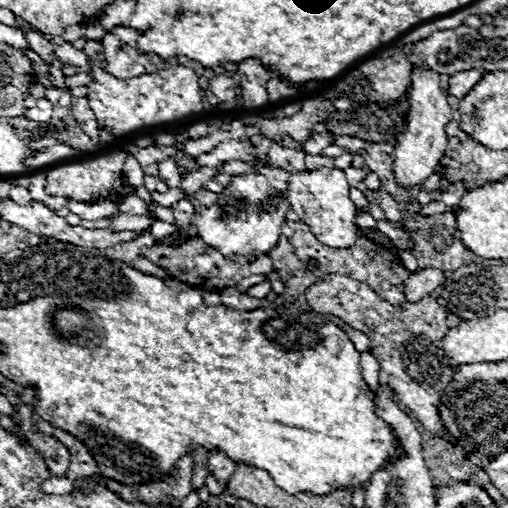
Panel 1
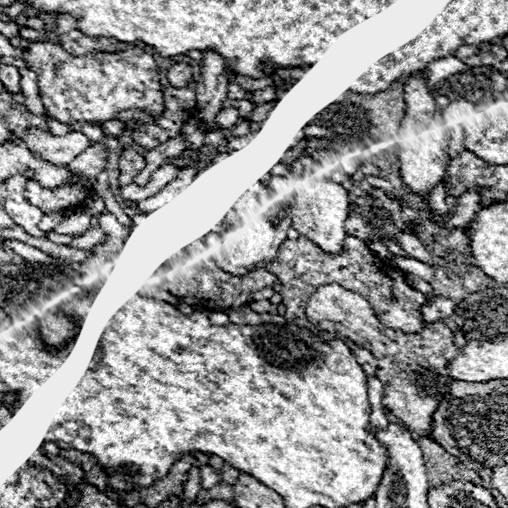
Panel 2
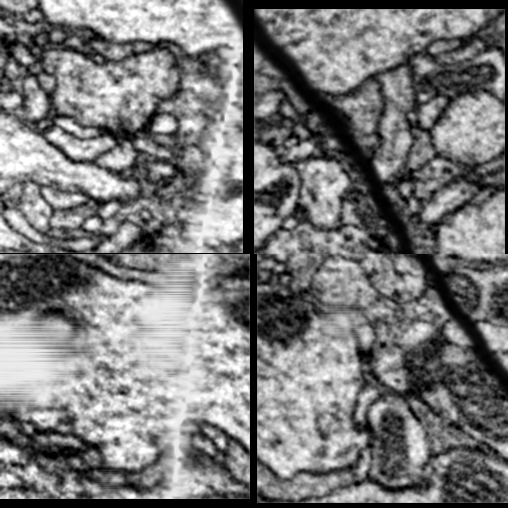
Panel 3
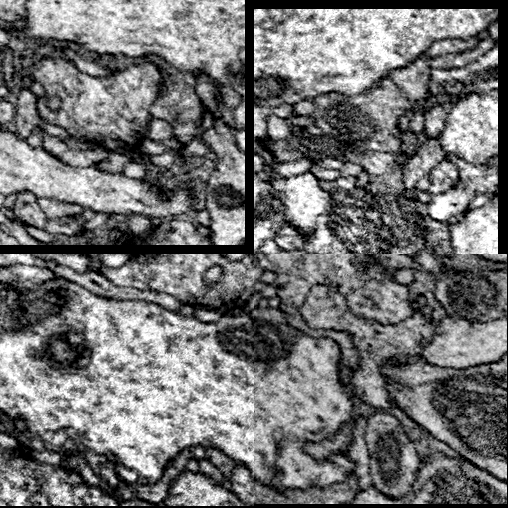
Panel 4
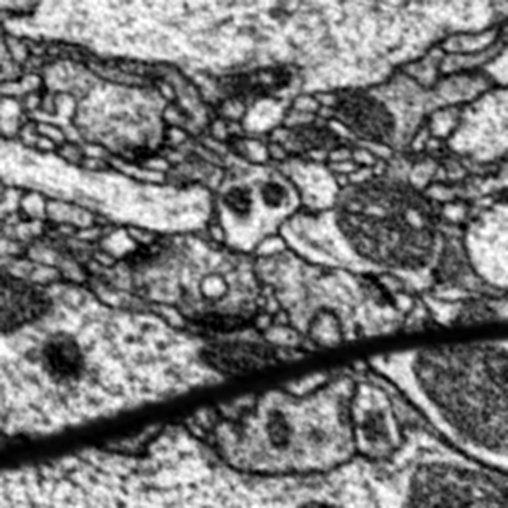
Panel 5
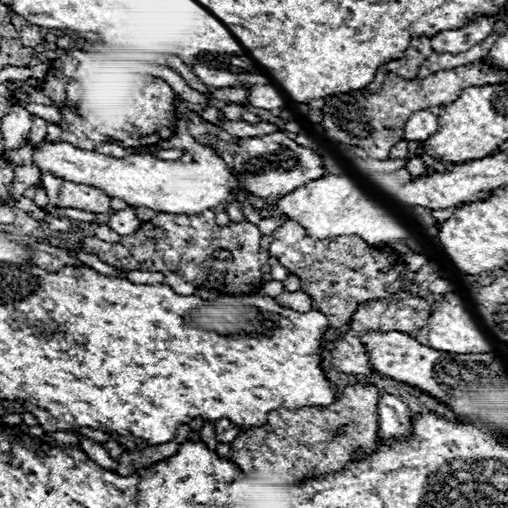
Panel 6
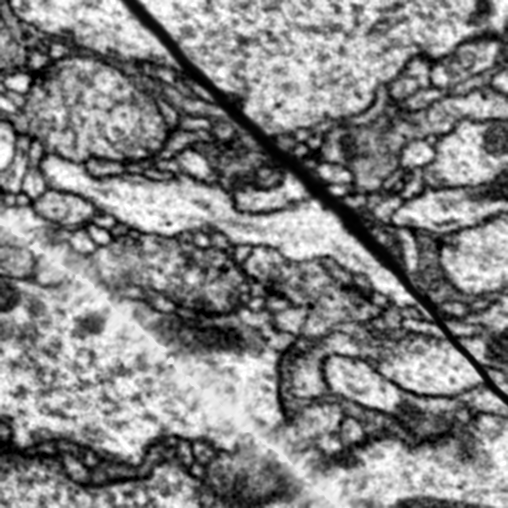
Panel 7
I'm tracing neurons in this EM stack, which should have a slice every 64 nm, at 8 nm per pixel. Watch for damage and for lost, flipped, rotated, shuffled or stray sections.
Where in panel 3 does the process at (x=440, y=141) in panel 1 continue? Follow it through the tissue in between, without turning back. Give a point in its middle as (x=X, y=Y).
(x=398, y=87)

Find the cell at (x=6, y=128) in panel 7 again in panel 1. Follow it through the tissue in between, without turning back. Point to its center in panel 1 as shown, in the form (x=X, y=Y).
(x=42, y=113)

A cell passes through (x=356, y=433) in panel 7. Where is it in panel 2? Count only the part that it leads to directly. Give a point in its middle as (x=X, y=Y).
(x=402, y=494)

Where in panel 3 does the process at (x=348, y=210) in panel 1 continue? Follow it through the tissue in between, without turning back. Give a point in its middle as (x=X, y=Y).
(x=324, y=181)

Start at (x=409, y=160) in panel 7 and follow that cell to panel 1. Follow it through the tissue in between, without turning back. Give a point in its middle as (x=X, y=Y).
(x=461, y=84)

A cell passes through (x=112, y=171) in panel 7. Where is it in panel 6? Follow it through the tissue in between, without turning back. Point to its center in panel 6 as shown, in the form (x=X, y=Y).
(x=113, y=151)

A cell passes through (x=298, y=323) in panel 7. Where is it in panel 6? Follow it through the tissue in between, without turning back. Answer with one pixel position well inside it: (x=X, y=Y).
(x=298, y=301)

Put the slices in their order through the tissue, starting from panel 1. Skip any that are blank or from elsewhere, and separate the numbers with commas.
1, 2, 3, 4, 5, 6, 7

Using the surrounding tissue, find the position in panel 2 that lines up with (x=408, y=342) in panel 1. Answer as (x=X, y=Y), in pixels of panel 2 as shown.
(x=415, y=365)

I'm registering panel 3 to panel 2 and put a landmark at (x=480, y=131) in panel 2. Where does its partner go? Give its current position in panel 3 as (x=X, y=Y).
(x=448, y=137)

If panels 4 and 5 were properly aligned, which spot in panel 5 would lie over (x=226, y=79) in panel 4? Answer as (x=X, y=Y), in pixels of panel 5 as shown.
(x=237, y=88)

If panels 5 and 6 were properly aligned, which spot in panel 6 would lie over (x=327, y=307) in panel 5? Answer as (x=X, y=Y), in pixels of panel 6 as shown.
(x=332, y=277)

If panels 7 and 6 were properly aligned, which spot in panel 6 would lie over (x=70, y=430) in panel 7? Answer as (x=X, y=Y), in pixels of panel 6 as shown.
(x=95, y=412)

